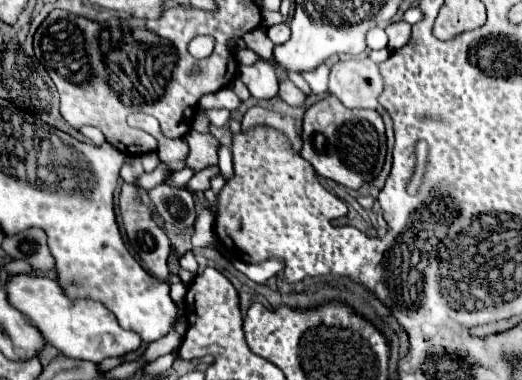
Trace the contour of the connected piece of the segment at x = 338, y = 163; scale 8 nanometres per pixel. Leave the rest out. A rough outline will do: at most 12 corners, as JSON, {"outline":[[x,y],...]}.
{"outline":[[332,94],[306,110],[300,156],[354,190],[380,174],[376,110]]}

